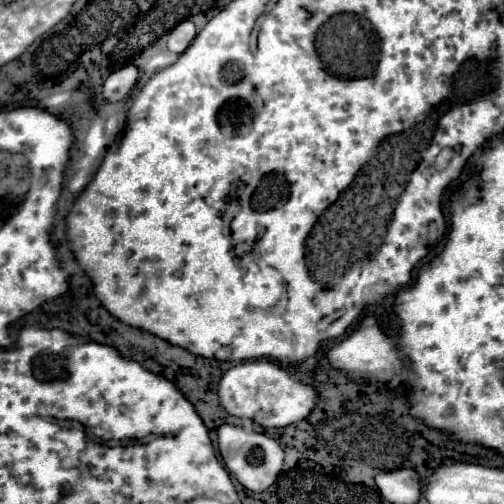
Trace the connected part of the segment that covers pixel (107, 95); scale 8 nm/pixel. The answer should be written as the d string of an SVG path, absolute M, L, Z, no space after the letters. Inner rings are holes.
M129 64L129 66L119 68L117 72L113 72L103 82L103 98L107 102L121 102L121 100L125 100L131 94L137 78L139 78L139 70L135 66Z

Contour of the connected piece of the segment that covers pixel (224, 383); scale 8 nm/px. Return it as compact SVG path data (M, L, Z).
M251 360L241 362L229 368L219 382L217 388L221 408L237 418L251 418L255 424L263 428L283 428L301 418L307 418L313 412L317 394L311 386L303 386L289 378L289 370L269 362L269 360Z

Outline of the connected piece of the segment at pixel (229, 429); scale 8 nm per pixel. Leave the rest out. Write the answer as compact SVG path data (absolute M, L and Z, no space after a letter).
M223 424L219 428L219 454L231 475L233 474L251 492L265 492L276 482L282 472L283 449L281 446L265 434L249 432L239 426Z

